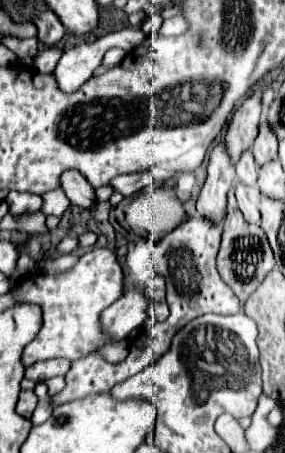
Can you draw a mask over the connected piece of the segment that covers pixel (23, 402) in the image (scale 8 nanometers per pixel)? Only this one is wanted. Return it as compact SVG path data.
M22 390L20 392L20 400L18 400L18 406L16 406L16 412L24 418L32 418L32 412L36 410L36 394L32 390Z

